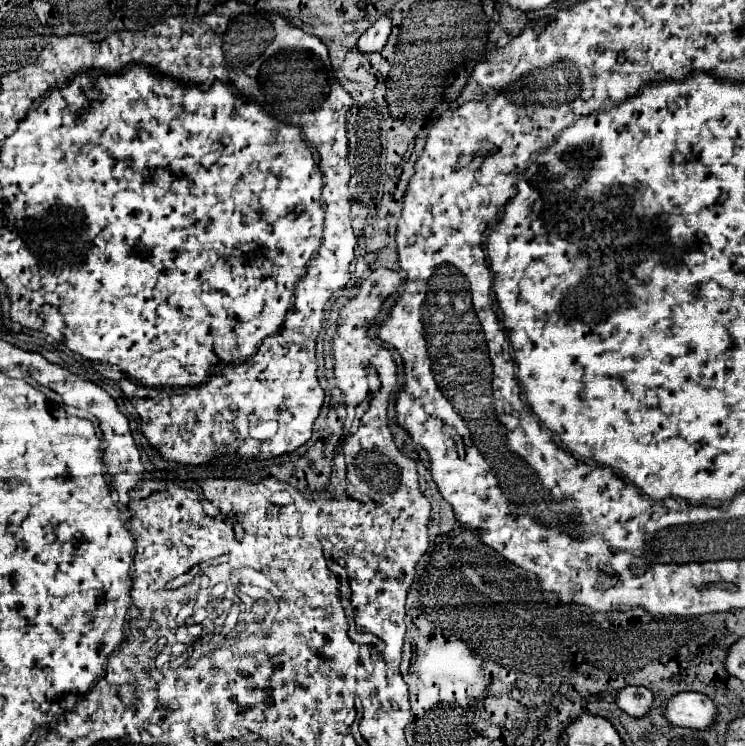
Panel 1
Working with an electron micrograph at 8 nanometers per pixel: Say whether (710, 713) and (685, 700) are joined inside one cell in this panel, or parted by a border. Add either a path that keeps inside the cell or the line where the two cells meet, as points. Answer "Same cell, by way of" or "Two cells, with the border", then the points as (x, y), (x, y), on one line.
Same cell, by way of (698, 711)

